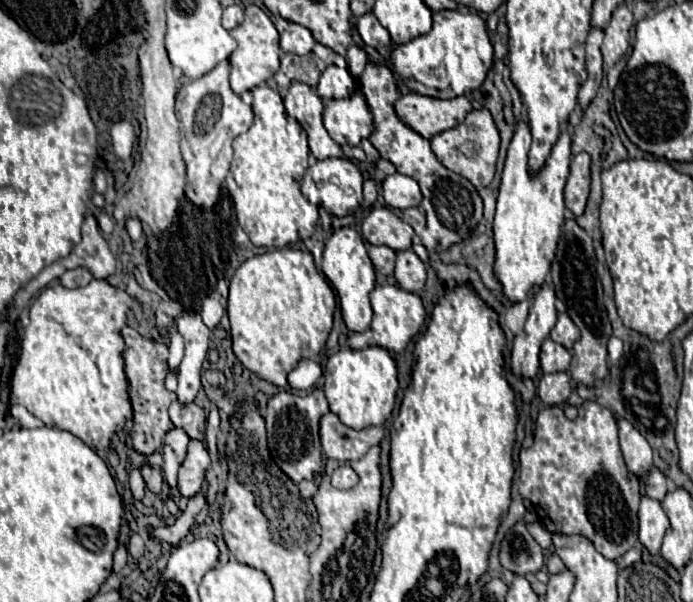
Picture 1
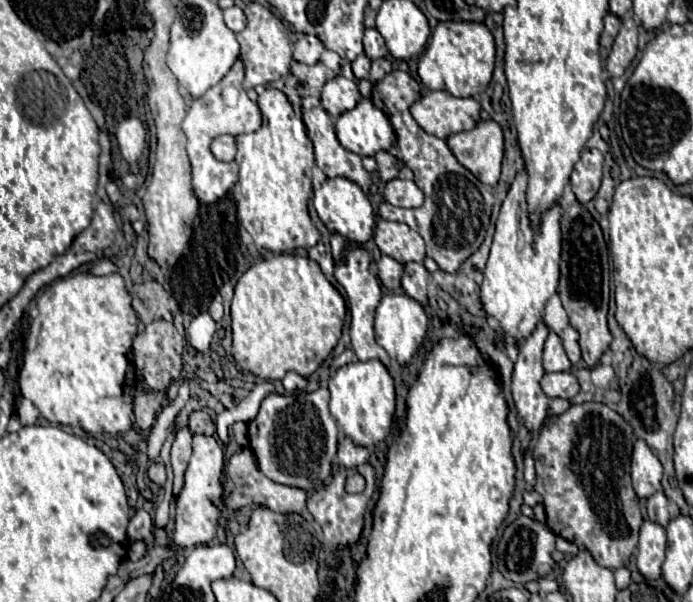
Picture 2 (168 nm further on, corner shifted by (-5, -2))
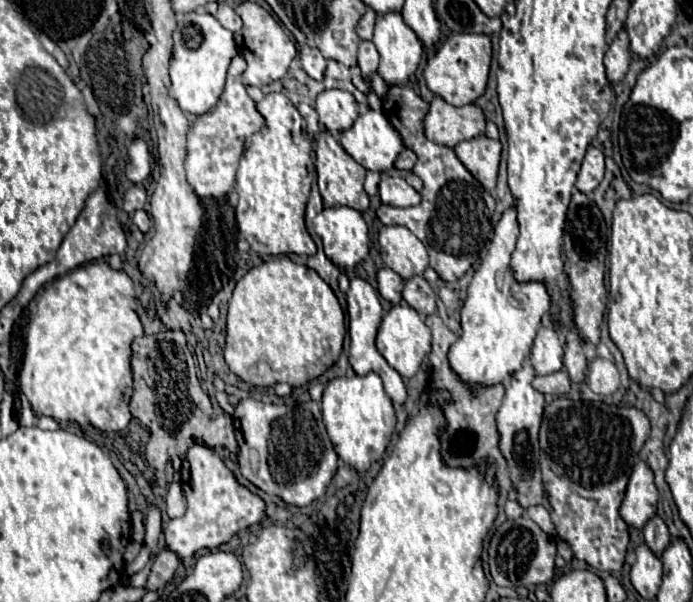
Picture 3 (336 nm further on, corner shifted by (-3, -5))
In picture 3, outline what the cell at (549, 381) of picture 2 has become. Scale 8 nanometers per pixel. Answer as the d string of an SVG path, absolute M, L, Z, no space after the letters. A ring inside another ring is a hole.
M566 369L562 371L556 371L552 375L538 375L534 377L532 381L532 387L544 395L554 395L554 397L560 397L564 393L570 391L570 377L566 375Z

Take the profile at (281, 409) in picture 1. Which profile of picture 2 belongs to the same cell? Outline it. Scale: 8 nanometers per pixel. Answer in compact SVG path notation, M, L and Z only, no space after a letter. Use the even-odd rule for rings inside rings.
M318 388L310 394L270 394L254 420L248 422L250 450L264 476L278 484L312 490L314 484L326 480L338 448L338 428L328 412L328 390Z

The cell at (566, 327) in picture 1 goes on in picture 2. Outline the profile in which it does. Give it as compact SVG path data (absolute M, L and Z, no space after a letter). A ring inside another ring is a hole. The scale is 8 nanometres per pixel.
M568 326L568 328L560 334L560 338L562 338L564 350L566 350L570 362L572 362L572 364L580 362L582 356L580 356L580 346L578 346L578 332L576 332L572 326Z

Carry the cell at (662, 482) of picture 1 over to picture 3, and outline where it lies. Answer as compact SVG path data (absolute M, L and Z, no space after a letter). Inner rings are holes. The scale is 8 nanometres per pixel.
M654 515L646 525L644 525L644 541L646 545L656 553L662 555L664 547L670 543L670 533L666 523L662 521L660 515Z

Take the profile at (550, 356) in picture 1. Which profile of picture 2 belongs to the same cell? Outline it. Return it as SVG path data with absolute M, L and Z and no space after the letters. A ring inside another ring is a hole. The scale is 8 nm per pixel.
M550 332L546 338L546 344L544 344L544 370L546 372L564 372L570 368L572 368L572 364L568 360L568 356L564 356L564 348L562 348L558 334Z

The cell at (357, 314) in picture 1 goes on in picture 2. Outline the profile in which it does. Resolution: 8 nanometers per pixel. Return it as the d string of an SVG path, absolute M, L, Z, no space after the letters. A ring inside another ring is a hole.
M346 248L346 264L336 264L336 280L342 284L342 288L346 290L346 296L348 296L348 308L350 308L350 314L352 314L352 320L350 320L350 338L352 338L352 348L354 348L354 354L358 356L358 360L366 362L366 360L380 360L386 368L392 368L390 364L390 358L386 354L384 348L380 348L374 340L374 312L380 304L380 298L382 298L382 288L380 288L380 280L370 274L370 256L366 254L364 248Z

